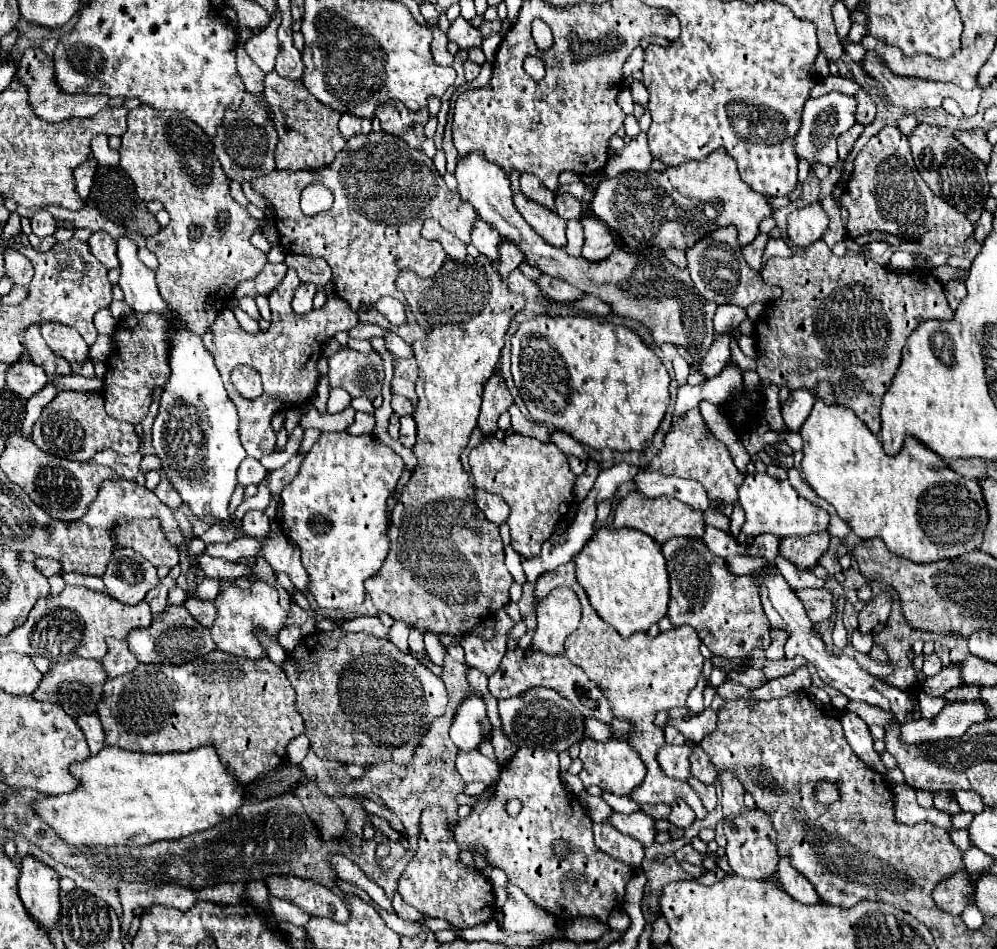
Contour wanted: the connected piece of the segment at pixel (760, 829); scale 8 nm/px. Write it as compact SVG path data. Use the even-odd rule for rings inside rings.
M751 807L739 815L725 817L723 823L725 835L727 835L727 861L739 877L749 877L749 879L767 879L771 873L777 871L777 833L773 829L771 817L757 807Z

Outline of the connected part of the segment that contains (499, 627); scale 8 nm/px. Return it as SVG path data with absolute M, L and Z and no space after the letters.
M501 608L495 612L496 626L495 637L489 641L481 641L475 635L467 635L461 639L461 647L465 649L465 659L471 667L483 671L485 675L493 675L499 665L501 659L507 651L507 641L509 641L509 631L513 629L513 621L505 611Z

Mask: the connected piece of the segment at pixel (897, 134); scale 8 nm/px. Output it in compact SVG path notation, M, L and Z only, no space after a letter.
M883 127L861 149L855 159L851 179L841 195L841 205L849 211L847 233L851 237L871 231L885 231L897 237L921 241L923 245L931 247L959 245L973 233L969 219L931 193L919 173L915 173L909 141L897 127Z

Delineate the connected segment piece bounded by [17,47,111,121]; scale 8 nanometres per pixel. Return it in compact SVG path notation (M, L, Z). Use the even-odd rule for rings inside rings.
M29 47L23 53L23 59L19 61L19 69L17 69L17 79L29 89L31 107L37 113L37 117L41 117L45 121L63 121L69 117L93 117L97 111L105 109L111 99L103 93L99 93L99 95L67 95L67 93L63 93L63 89L59 89L59 85L55 81L53 57L43 53L39 47Z

